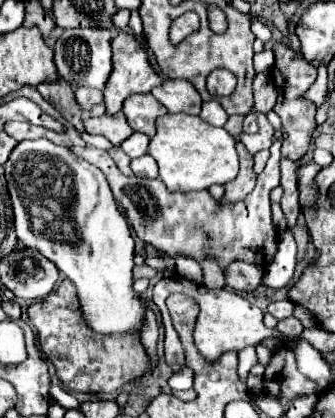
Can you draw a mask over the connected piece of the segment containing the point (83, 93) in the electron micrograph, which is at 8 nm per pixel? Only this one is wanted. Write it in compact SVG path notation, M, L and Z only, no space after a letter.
M81 86L81 88L75 88L75 98L77 98L79 106L83 108L83 112L87 112L91 106L101 104L101 90L95 90L95 88L89 88L89 86Z

